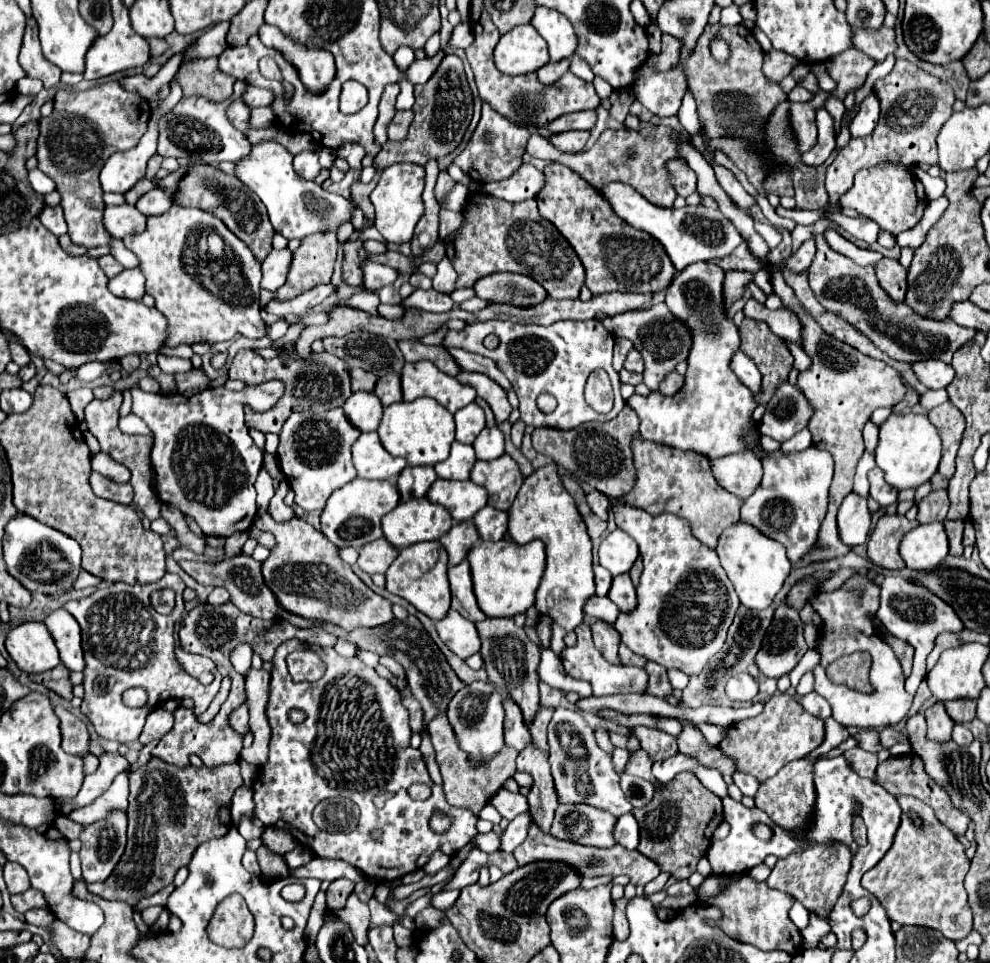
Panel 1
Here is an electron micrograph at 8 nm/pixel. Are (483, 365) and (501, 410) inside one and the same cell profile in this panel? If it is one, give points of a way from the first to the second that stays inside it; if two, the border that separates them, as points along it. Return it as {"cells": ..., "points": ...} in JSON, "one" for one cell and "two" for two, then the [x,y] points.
{"cells":"two","points":[[462,370],[484,373],[485,375],[491,377],[491,379],[494,379],[501,387],[503,387],[503,389],[506,390]]}

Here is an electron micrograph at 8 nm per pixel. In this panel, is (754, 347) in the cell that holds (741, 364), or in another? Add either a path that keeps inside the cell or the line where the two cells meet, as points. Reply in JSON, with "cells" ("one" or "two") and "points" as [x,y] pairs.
{"cells":"two","points":[[740,350],[755,362],[762,377],[760,392],[754,394]]}

